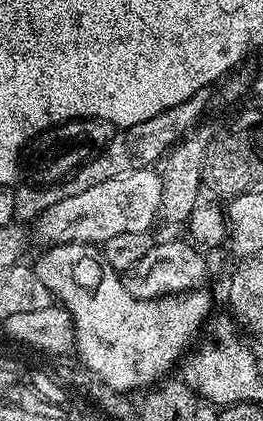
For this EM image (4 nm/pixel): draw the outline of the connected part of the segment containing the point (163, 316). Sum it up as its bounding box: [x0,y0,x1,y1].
[34,244,213,394]

